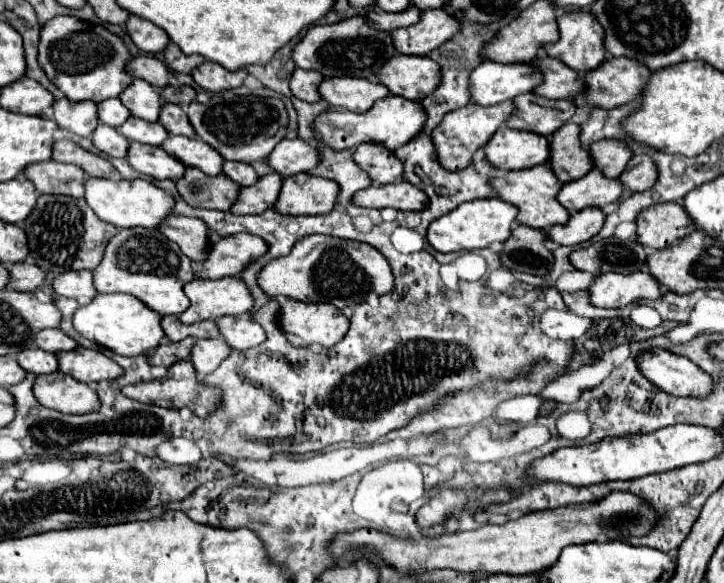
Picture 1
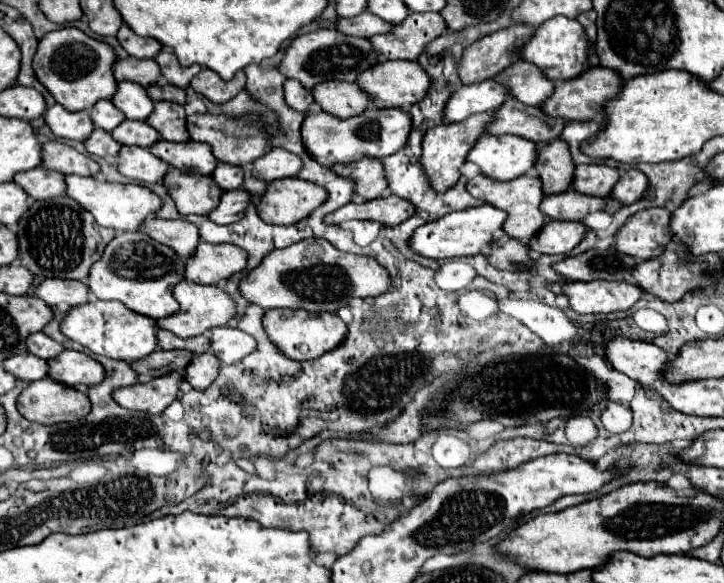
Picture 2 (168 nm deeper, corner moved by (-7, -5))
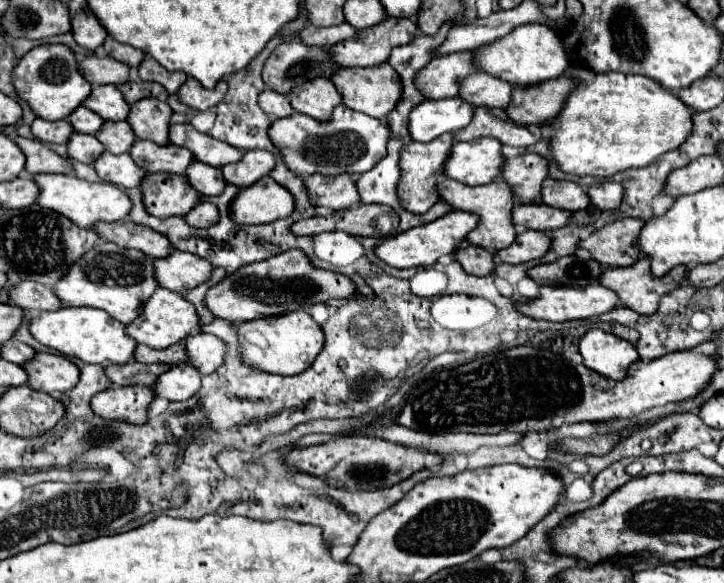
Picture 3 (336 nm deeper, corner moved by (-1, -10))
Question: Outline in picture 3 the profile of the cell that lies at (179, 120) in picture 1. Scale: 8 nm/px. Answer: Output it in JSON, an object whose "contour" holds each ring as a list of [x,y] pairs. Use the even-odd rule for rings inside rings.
{"contour":[[[141,99],[129,107],[127,123],[131,125],[135,137],[151,139],[157,145],[167,145],[169,139],[169,119],[171,109],[159,99]]]}

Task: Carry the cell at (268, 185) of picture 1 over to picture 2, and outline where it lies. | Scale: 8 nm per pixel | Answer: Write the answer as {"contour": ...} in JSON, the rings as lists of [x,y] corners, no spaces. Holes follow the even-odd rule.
{"contour":[[[243,188],[225,192],[223,198],[221,198],[221,202],[219,202],[219,206],[209,214],[209,218],[215,224],[233,224],[233,222],[239,222],[251,202],[253,202],[253,194],[247,192],[247,190],[243,190]]]}

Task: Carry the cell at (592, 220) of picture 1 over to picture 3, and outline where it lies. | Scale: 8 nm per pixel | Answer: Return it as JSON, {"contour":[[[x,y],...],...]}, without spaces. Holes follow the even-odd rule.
{"contour":[[[527,229],[515,237],[511,247],[495,251],[495,255],[503,263],[517,265],[517,263],[527,263],[527,261],[539,259],[541,255],[545,255],[547,249],[549,249],[549,237],[543,231]]]}

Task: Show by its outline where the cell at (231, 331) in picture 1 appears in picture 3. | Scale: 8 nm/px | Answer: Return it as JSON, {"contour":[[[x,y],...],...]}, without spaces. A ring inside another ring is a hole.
{"contour":[[[197,333],[185,339],[185,351],[189,355],[189,365],[193,365],[201,375],[211,375],[223,363],[225,343],[221,343],[215,335]]]}

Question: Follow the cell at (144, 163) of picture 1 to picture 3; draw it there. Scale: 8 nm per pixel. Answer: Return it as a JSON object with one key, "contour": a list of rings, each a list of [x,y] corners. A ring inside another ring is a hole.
{"contour":[[[103,151],[93,161],[93,167],[101,181],[109,181],[117,187],[137,187],[137,183],[141,183],[141,175],[145,173],[133,163],[129,153],[109,155],[107,151]]]}

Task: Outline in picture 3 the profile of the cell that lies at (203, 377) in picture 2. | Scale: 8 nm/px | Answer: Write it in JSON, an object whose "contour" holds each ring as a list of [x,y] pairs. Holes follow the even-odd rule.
{"contour":[[[189,363],[173,365],[161,377],[157,377],[153,385],[153,393],[157,397],[169,401],[187,401],[201,389],[201,373]]]}

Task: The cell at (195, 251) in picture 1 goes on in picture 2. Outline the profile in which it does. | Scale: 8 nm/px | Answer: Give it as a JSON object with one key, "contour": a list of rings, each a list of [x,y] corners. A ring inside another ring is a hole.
{"contour":[[[149,218],[143,222],[141,230],[145,230],[153,240],[171,246],[181,258],[191,258],[199,244],[199,228],[187,220]]]}

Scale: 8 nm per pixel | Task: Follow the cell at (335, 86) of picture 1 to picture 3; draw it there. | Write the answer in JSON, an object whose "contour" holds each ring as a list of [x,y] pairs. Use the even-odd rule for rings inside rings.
{"contour":[[[317,77],[293,87],[289,91],[289,101],[295,111],[305,113],[317,121],[327,121],[333,113],[333,107],[341,103],[341,97],[331,79]]]}

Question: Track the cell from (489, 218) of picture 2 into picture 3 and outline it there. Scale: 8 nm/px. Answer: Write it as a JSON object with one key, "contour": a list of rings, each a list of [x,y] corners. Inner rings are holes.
{"contour":[[[451,211],[431,223],[413,227],[405,233],[397,233],[393,237],[387,237],[375,245],[375,255],[385,261],[389,267],[405,269],[405,267],[427,267],[437,263],[439,257],[451,255],[457,249],[457,243],[465,241],[465,235],[471,231],[471,227],[477,225],[477,217],[469,215],[465,211]]]}

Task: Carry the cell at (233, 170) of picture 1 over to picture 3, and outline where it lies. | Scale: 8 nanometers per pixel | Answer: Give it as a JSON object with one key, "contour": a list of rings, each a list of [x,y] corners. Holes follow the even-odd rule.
{"contour":[[[193,159],[193,163],[189,163],[187,167],[187,181],[199,195],[205,195],[205,197],[221,195],[227,185],[221,179],[221,171],[217,167],[209,167],[197,159]]]}

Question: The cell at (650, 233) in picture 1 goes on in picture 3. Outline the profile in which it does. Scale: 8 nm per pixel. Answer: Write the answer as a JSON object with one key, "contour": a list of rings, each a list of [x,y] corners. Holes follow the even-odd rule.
{"contour":[[[619,219],[593,231],[587,239],[581,239],[577,247],[589,251],[591,257],[605,267],[625,267],[639,259],[635,241],[641,227],[643,221],[639,219]]]}

